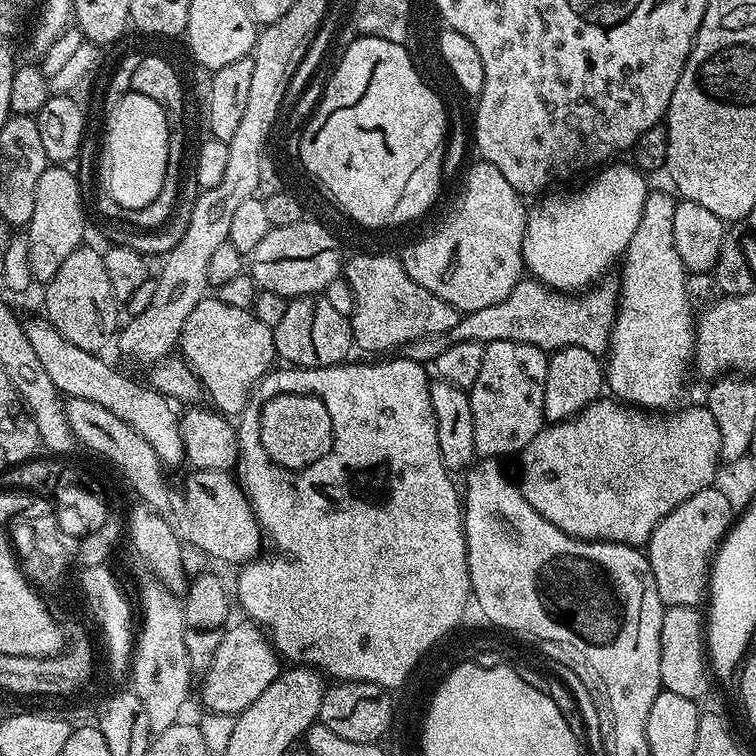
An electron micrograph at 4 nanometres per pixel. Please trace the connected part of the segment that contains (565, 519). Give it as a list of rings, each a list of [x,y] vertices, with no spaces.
[[[601,398],[586,406],[577,416],[549,423],[519,453],[521,494],[534,510],[538,510],[538,514],[542,514],[542,518],[554,522],[558,530],[574,538],[647,545],[658,522],[686,502],[686,498],[694,498],[698,490],[713,487],[715,480],[712,479],[722,468],[722,434],[718,434],[714,414],[710,414],[706,406],[683,408],[676,410],[681,412],[657,414],[615,398]]]

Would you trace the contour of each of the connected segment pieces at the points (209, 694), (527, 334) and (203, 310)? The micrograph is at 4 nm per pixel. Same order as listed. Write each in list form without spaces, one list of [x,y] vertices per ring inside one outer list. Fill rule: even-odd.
[[[255,622],[243,623],[233,628],[232,625],[225,627],[222,642],[218,642],[214,658],[202,674],[201,680],[204,681],[200,684],[200,700],[208,712],[235,717],[246,710],[246,706],[250,706],[250,702],[254,702],[254,698],[258,698],[258,694],[270,686],[270,682],[280,677],[282,660],[264,629]]]
[[[522,278],[516,283],[514,290],[510,290],[510,294],[502,298],[502,302],[486,306],[486,310],[474,310],[461,315],[458,326],[451,328],[446,335],[426,336],[408,341],[403,345],[403,355],[409,360],[434,362],[449,343],[477,340],[479,344],[486,345],[505,340],[533,344],[549,354],[566,346],[582,346],[582,350],[590,350],[590,354],[603,357],[608,351],[608,343],[612,340],[612,327],[616,321],[618,307],[617,281],[607,280],[579,294],[569,294],[557,292],[555,288],[547,288],[535,278]]]
[[[215,298],[202,299],[198,306],[194,306],[190,318],[186,318],[186,326],[182,326],[178,352],[192,367],[193,374],[200,381],[201,389],[212,399],[210,404],[215,411],[229,418],[236,418],[248,405],[252,389],[268,375],[278,360],[272,329],[256,316],[255,311],[238,306],[226,306],[226,302]]]

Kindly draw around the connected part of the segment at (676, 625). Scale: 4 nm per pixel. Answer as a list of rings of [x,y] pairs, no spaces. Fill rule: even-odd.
[[[674,606],[665,607],[662,618],[662,634],[660,635],[660,683],[663,691],[670,694],[682,694],[682,698],[703,701],[710,684],[709,657],[706,655],[706,616],[699,607]]]

